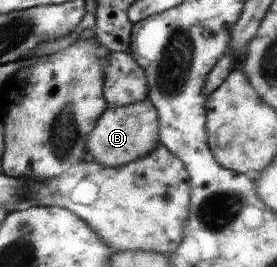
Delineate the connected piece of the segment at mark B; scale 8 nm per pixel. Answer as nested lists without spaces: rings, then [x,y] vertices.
[[[147,99],[126,107],[107,106],[107,110],[96,123],[95,130],[86,139],[91,160],[103,164],[104,167],[122,167],[138,162],[158,147],[158,117],[155,105]]]

